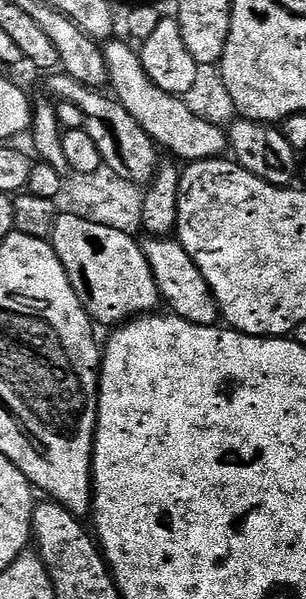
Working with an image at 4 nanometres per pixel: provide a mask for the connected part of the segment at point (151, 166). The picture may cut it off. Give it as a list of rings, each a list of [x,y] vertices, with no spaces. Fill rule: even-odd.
[[[63,72],[51,73],[46,82],[47,90],[59,101],[68,101],[76,108],[80,109],[84,116],[84,131],[94,138],[94,146],[104,159],[104,167],[114,170],[121,178],[126,178],[126,182],[139,182],[147,186],[156,177],[158,159],[156,160],[157,145],[152,139],[134,122],[134,118],[126,113],[126,110],[115,97],[106,95],[97,89],[88,88],[85,84],[78,82],[74,78]],[[105,94],[105,96],[104,96]]]

